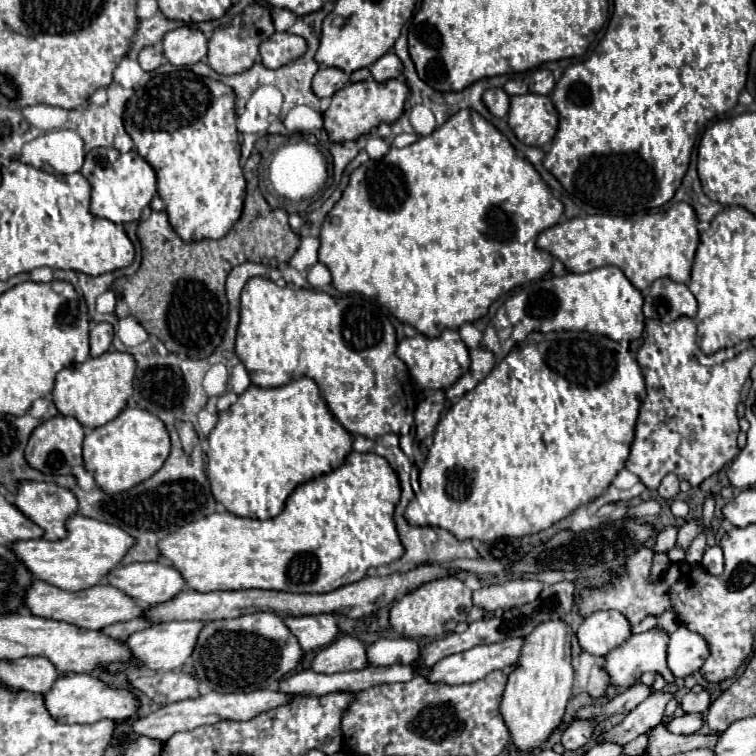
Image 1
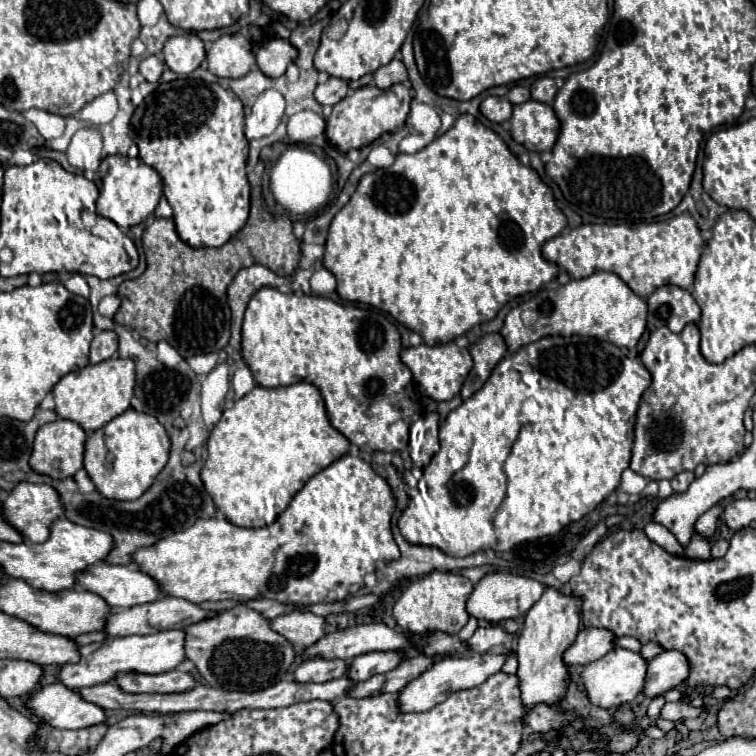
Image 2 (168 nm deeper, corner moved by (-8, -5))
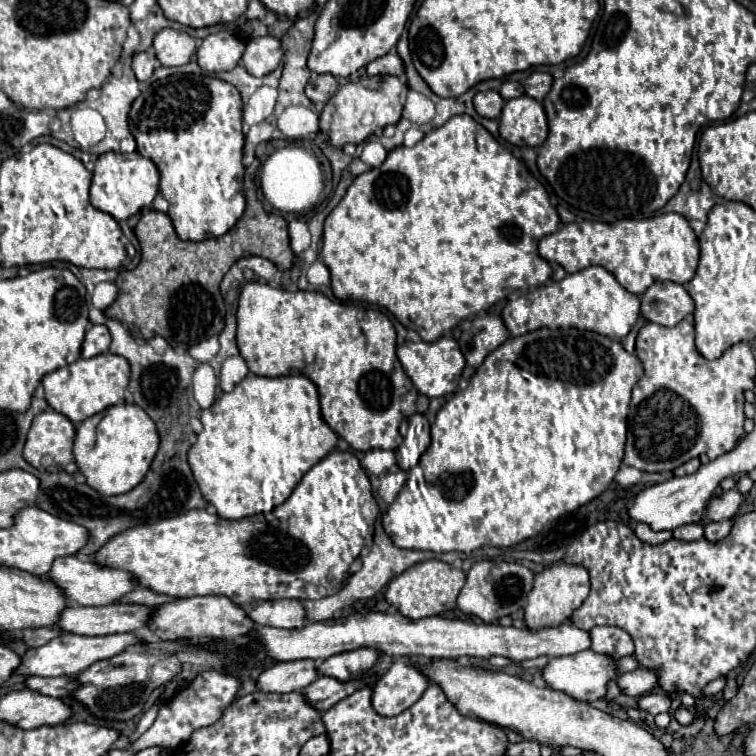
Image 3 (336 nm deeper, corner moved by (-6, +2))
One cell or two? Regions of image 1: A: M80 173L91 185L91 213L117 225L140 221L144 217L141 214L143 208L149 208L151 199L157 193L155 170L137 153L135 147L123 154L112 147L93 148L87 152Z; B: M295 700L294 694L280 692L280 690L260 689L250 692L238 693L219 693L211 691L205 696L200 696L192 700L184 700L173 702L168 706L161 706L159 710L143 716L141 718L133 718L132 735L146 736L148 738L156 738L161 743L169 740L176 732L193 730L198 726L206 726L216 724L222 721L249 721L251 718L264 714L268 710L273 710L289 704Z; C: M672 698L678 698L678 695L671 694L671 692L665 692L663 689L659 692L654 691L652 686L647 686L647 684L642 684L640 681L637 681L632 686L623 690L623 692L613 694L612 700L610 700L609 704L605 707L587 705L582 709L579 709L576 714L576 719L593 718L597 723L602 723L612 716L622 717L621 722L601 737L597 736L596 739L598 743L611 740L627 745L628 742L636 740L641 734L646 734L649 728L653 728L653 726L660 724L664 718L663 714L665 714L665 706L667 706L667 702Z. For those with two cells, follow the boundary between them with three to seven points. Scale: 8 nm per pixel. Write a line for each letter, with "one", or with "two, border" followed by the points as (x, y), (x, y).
A: one
B: one
C: two, border (653, 690), (634, 708), (621, 716)

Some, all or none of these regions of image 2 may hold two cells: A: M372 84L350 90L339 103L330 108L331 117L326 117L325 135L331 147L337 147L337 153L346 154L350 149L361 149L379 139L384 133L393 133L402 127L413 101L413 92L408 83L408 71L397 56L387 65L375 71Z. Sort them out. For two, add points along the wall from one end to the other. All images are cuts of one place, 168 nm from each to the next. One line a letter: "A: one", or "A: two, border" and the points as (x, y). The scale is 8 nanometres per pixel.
A: two, border (406, 83), (395, 83), (387, 88), (379, 88), (371, 84)

